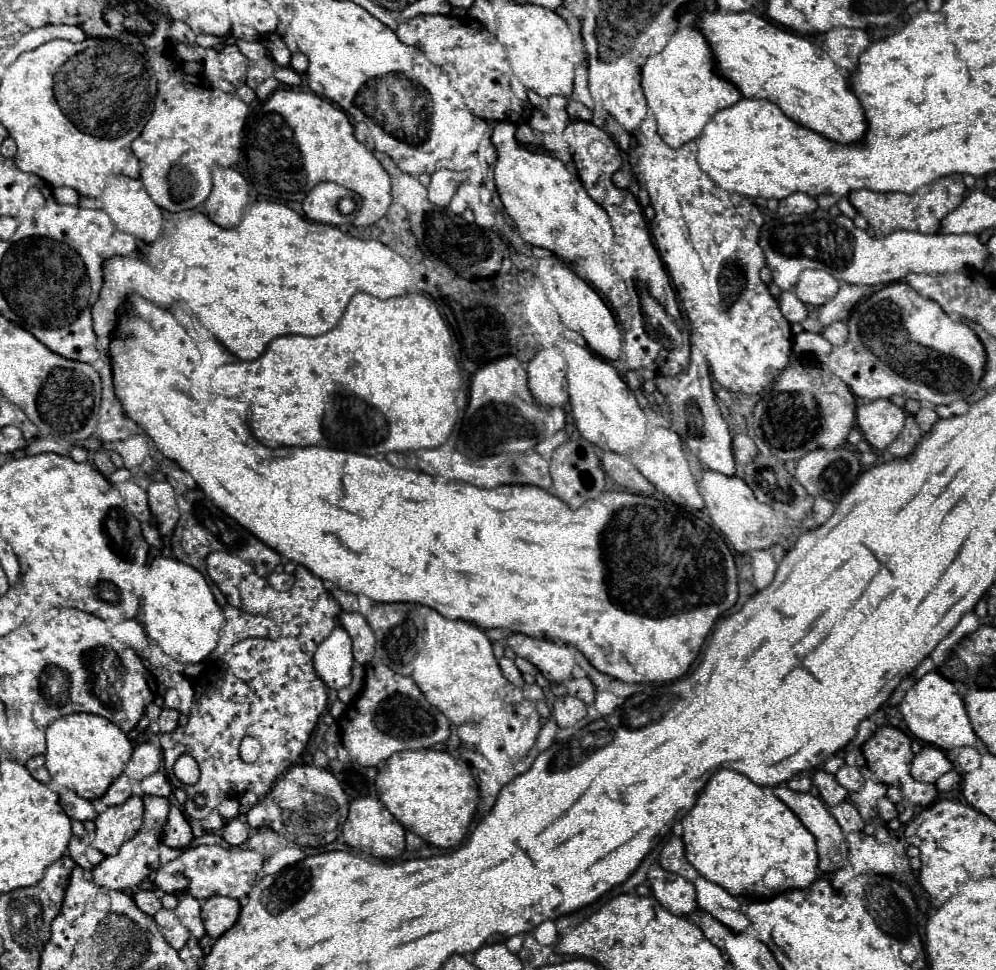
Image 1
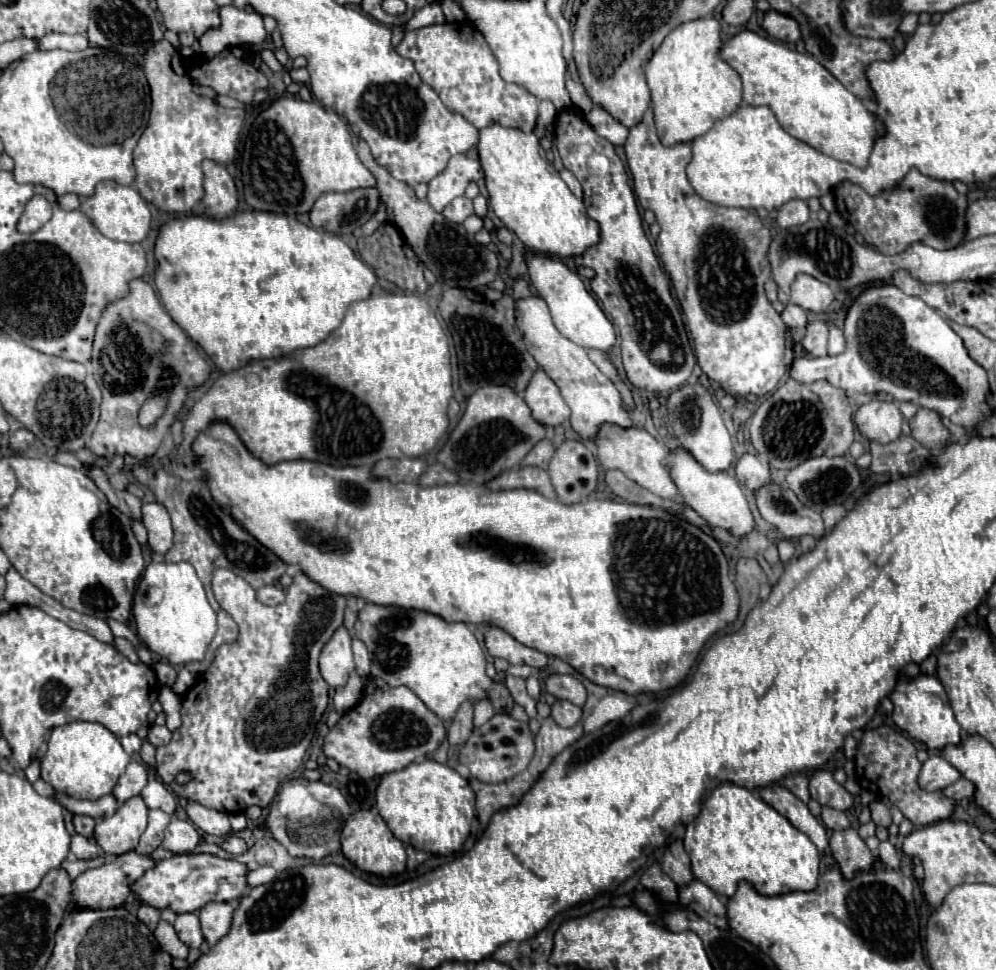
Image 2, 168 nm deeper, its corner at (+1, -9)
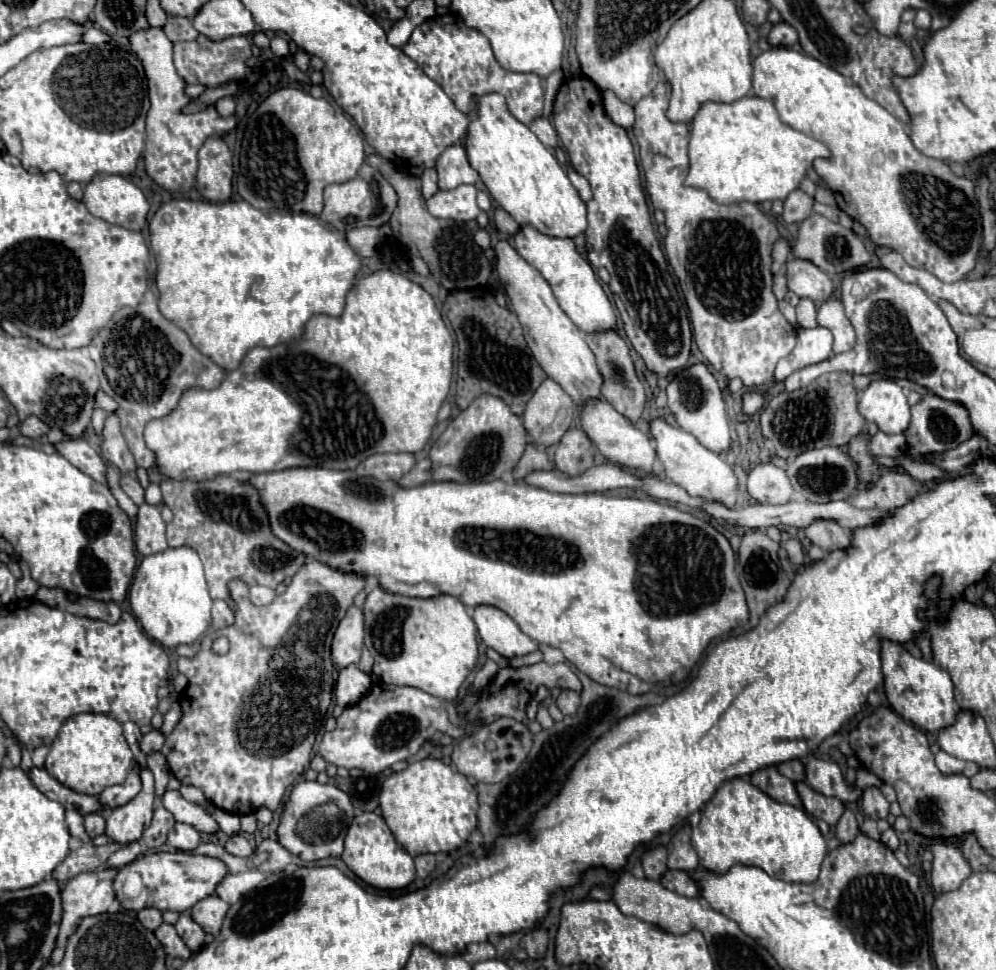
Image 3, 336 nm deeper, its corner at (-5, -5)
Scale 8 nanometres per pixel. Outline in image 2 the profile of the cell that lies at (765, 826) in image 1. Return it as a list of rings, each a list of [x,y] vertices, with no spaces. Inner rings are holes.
[[[731,782],[711,792],[699,816],[686,825],[683,841],[695,878],[725,898],[735,894],[739,880],[751,882],[765,896],[815,890],[819,880],[819,850],[809,836],[757,794]]]

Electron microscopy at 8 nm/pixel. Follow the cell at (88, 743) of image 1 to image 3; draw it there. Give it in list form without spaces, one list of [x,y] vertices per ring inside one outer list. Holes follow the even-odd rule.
[[[77,714],[71,716],[59,730],[49,748],[45,770],[63,786],[81,794],[101,794],[107,786],[125,782],[133,766],[133,752],[123,736],[121,724],[105,714]]]

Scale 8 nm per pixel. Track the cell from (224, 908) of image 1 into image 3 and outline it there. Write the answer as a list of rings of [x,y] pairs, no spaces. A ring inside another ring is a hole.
[[[209,896],[191,908],[191,916],[205,932],[217,936],[221,932],[221,924],[227,910],[229,910],[229,904],[225,900],[217,896]]]

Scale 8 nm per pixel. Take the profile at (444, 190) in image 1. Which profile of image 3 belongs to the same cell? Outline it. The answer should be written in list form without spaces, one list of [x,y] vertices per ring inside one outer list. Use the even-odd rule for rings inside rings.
[[[463,144],[449,146],[437,160],[435,168],[439,174],[439,190],[453,190],[461,184],[477,184],[479,182],[479,174],[469,164]]]

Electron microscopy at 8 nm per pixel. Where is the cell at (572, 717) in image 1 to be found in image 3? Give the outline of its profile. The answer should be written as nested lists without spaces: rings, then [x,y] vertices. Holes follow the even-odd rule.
[[[563,690],[563,692],[559,694],[559,698],[557,698],[557,706],[559,706],[559,710],[561,710],[565,716],[575,714],[579,704],[581,704],[581,696],[579,696],[577,692],[573,692],[573,690]]]

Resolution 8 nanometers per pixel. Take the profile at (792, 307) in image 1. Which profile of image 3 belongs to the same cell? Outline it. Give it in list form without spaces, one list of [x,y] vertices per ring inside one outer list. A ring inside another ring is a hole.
[[[801,298],[797,304],[797,322],[803,328],[815,328],[817,326],[817,306],[809,298]]]

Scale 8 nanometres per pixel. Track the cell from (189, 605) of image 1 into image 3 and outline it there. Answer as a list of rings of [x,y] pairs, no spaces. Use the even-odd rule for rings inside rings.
[[[187,546],[167,548],[163,552],[145,556],[137,566],[133,584],[129,588],[129,602],[147,636],[165,648],[193,644],[207,632],[213,622],[213,600],[207,590],[203,564],[199,554]]]

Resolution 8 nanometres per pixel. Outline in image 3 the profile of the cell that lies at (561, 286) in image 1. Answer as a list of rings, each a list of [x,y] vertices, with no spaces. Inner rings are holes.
[[[523,226],[515,234],[515,248],[517,252],[541,272],[541,276],[551,286],[561,310],[569,316],[569,320],[587,334],[593,332],[605,332],[615,328],[615,310],[603,292],[603,286],[599,284],[591,264],[575,250],[575,244],[571,238],[551,238],[541,232],[537,232],[533,226]]]

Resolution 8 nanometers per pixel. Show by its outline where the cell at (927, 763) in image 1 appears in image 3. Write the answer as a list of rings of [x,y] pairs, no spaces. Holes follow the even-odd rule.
[[[943,750],[935,754],[935,764],[943,774],[965,774],[967,778],[971,778],[973,774],[979,772],[979,766],[975,766],[973,762],[959,760],[959,758],[943,752]]]

